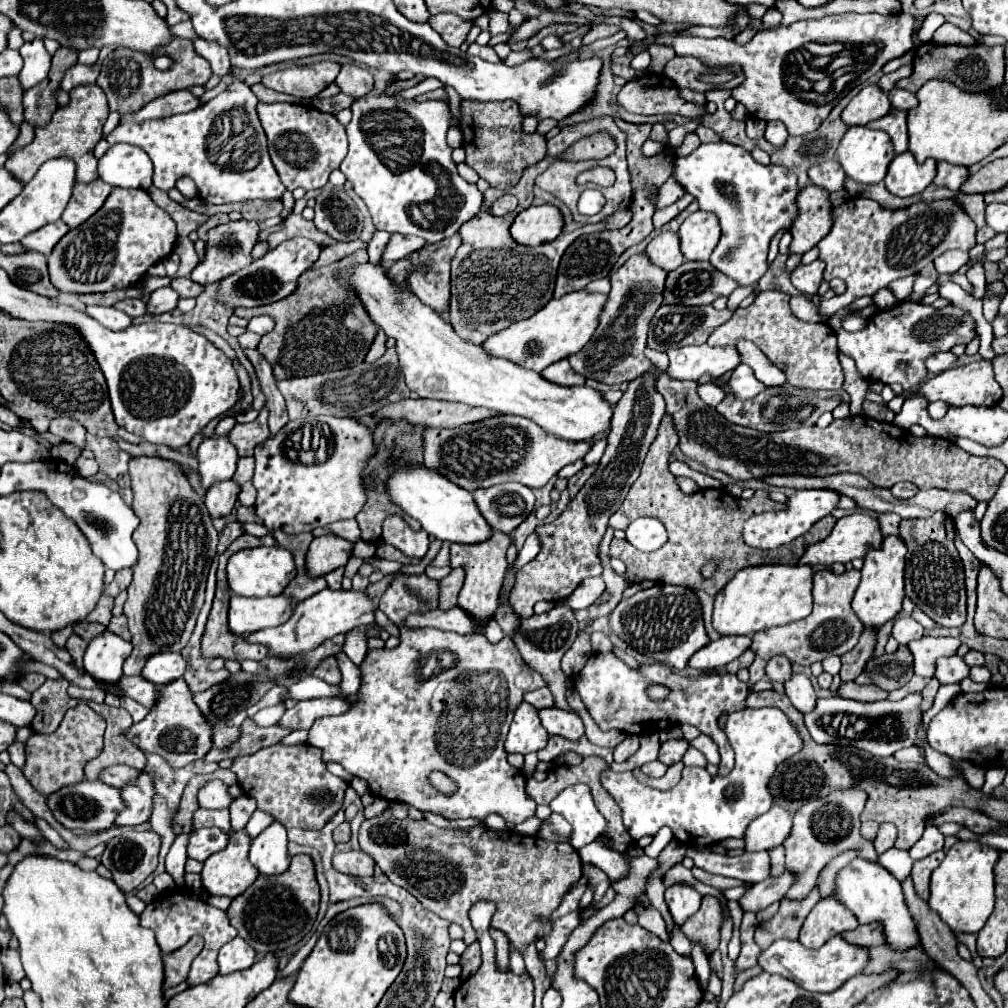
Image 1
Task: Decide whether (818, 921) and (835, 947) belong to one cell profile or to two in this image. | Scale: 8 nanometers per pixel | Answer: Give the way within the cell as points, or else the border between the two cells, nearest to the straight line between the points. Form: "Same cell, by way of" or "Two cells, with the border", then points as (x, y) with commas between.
Two cells, with the border (798, 941), (806, 948), (818, 949), (826, 944), (830, 938), (842, 935)

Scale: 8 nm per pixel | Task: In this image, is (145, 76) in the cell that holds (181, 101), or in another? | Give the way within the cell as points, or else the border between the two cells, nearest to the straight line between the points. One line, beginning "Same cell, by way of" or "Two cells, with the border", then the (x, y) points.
Two cells, with the border (121, 115), (140, 111), (140, 108), (143, 108), (146, 104), (170, 92), (187, 90)

